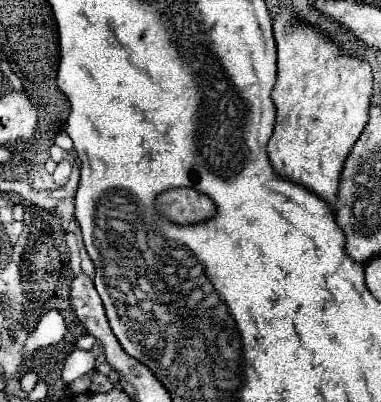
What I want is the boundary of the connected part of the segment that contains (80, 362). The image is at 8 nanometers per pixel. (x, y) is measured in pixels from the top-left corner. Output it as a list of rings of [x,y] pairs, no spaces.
[[[73,350],[69,354],[69,358],[65,360],[65,366],[61,370],[61,376],[65,384],[71,384],[75,378],[87,374],[93,368],[95,368],[95,356],[93,356],[93,352]]]

